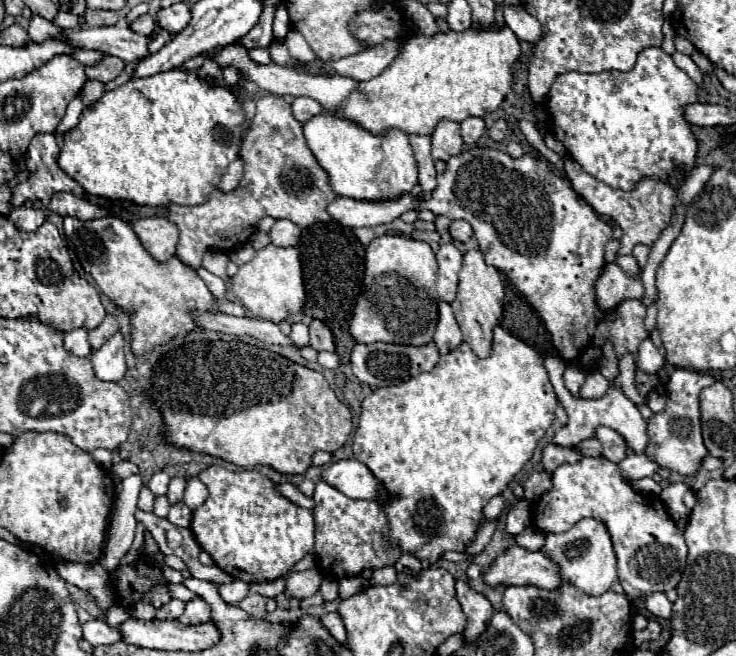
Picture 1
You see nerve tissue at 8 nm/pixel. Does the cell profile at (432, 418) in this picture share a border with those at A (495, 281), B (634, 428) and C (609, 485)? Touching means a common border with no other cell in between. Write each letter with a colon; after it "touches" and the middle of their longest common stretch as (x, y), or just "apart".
A: touches (490, 346)
B: touches (549, 378)
C: apart

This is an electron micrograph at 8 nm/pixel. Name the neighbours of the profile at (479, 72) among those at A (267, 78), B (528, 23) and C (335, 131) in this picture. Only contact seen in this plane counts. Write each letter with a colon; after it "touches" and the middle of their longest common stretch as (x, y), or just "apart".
A: touches (348, 96)
B: touches (514, 34)
C: touches (367, 128)

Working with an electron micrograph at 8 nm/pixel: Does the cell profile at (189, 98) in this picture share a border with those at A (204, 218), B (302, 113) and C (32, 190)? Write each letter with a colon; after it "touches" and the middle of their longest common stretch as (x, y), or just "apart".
A: touches (192, 204)
B: apart
C: touches (66, 172)

